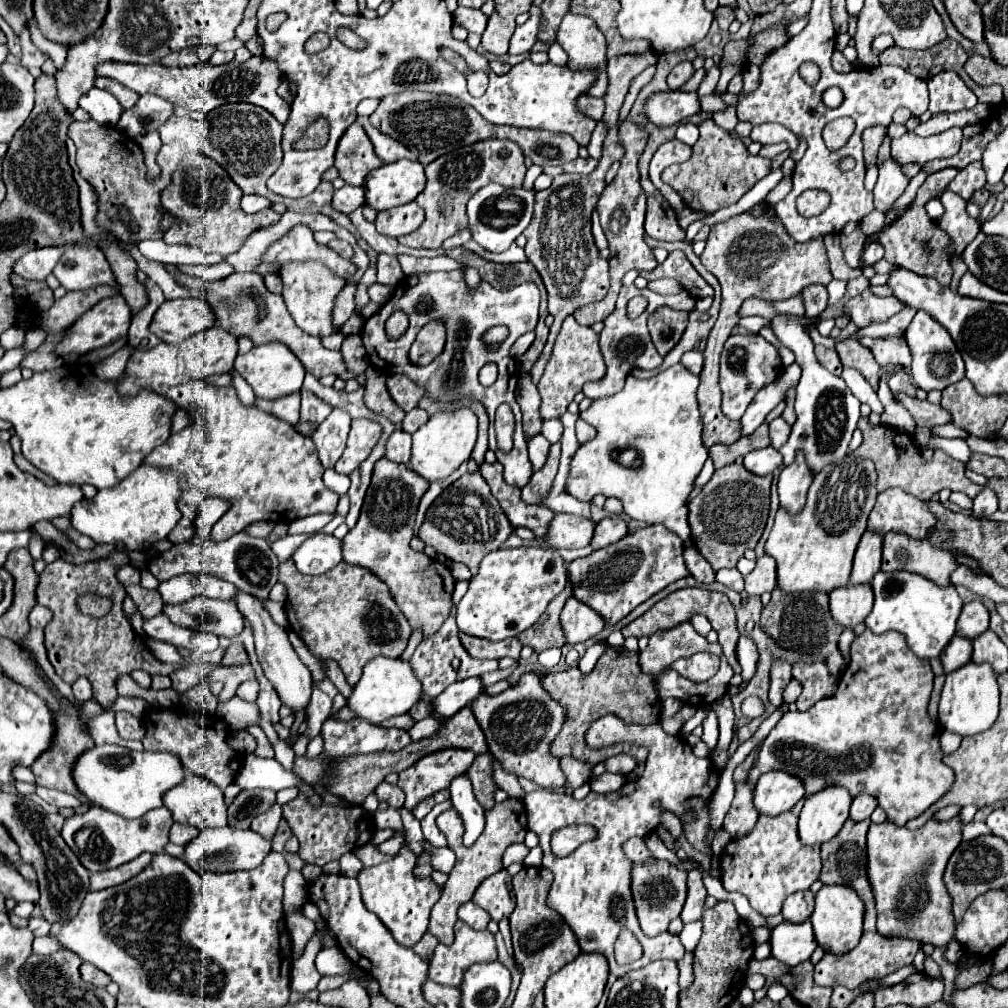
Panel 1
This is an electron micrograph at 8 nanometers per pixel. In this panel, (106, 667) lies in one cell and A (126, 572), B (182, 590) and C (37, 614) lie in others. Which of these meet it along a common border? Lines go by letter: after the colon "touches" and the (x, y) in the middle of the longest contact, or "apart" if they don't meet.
A: touches (115, 575)
B: apart
C: touches (49, 612)

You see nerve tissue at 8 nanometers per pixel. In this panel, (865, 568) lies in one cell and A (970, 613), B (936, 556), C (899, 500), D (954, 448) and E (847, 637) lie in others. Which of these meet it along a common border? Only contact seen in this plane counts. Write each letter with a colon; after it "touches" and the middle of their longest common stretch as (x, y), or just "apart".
A: apart
B: touches (881, 553)
C: touches (874, 532)
D: apart
E: apart

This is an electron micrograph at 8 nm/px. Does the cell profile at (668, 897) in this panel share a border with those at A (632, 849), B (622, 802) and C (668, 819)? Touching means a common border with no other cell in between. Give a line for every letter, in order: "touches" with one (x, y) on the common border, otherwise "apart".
A: touches (642, 860)
B: touches (635, 909)
C: apart

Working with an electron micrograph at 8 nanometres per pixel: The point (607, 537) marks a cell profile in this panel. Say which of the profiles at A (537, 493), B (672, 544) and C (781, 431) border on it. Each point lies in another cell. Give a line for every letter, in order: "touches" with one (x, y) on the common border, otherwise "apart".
A: apart
B: touches (611, 543)
C: apart

